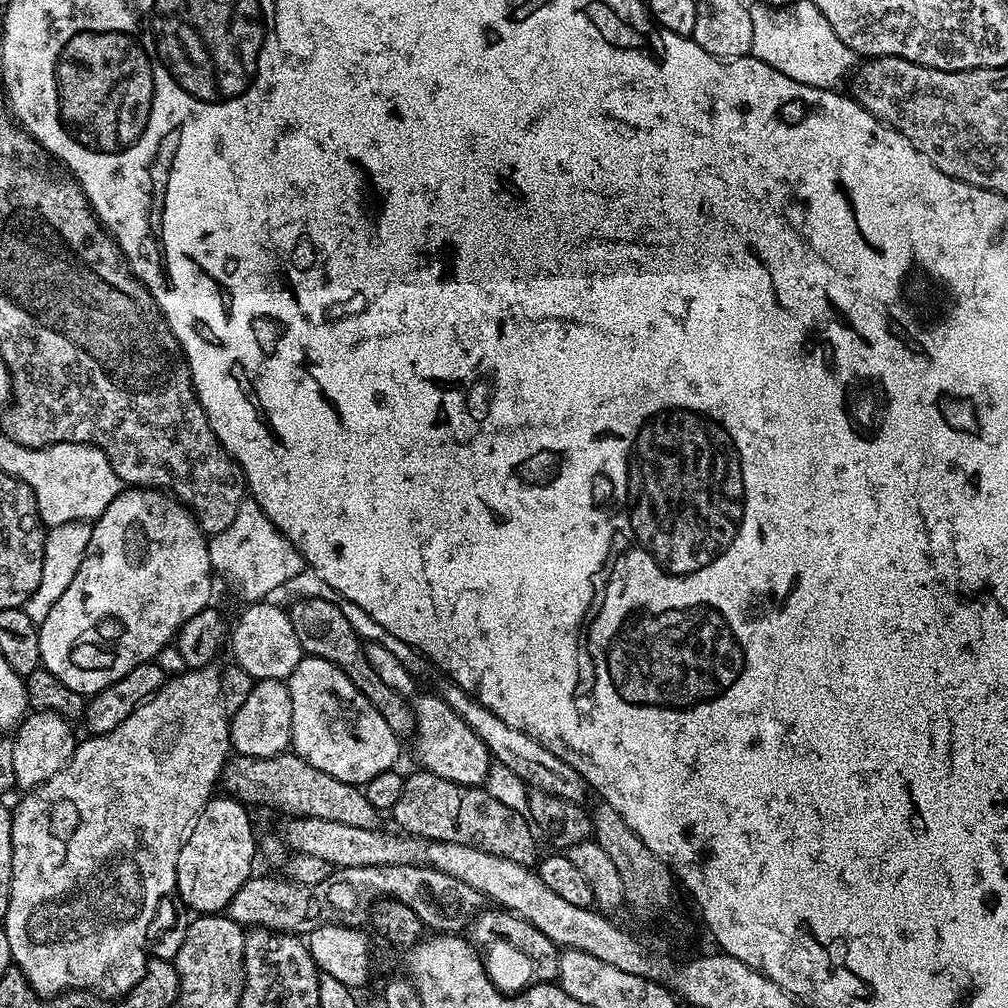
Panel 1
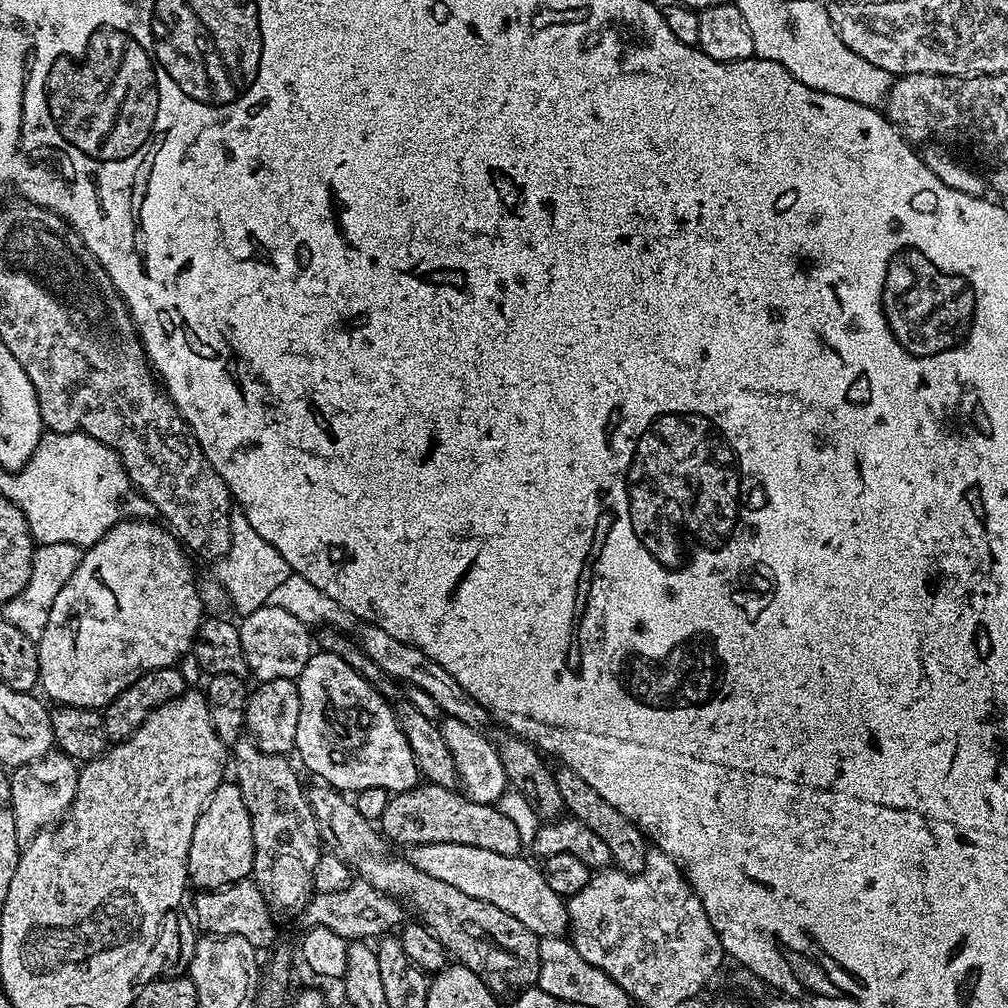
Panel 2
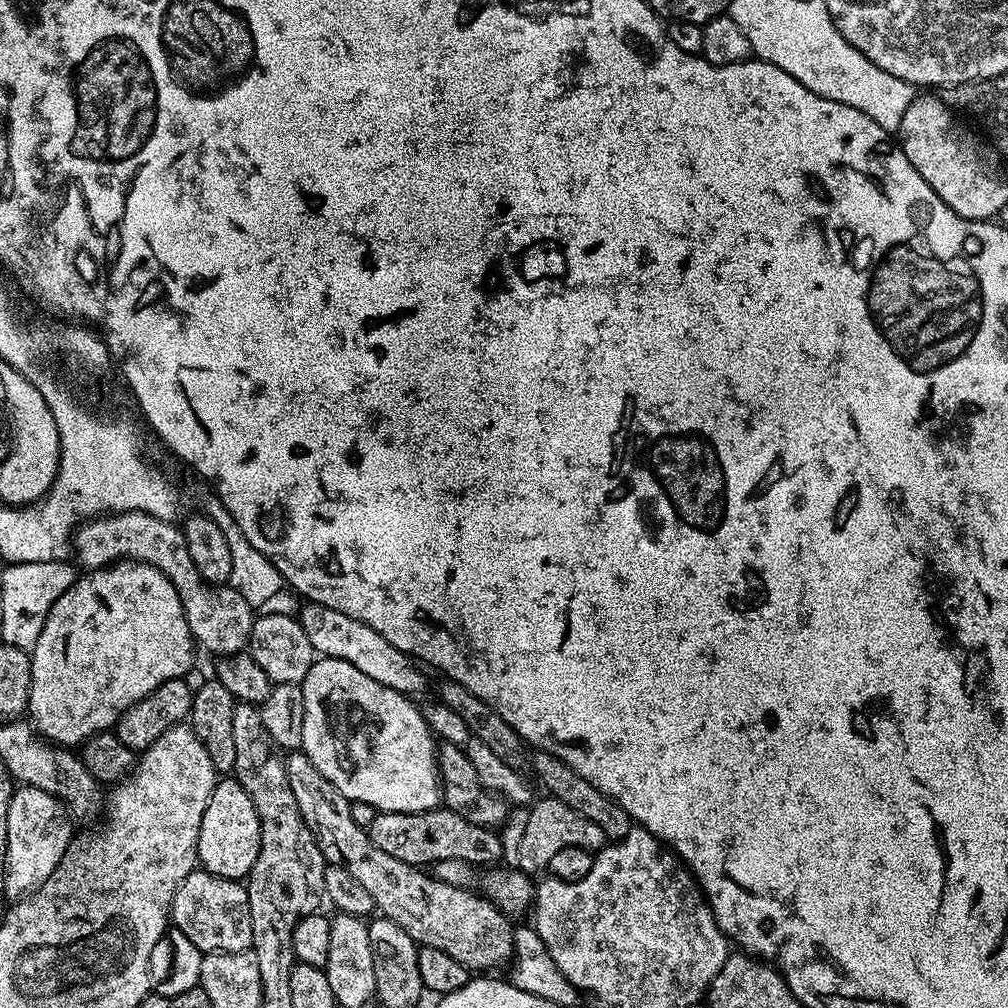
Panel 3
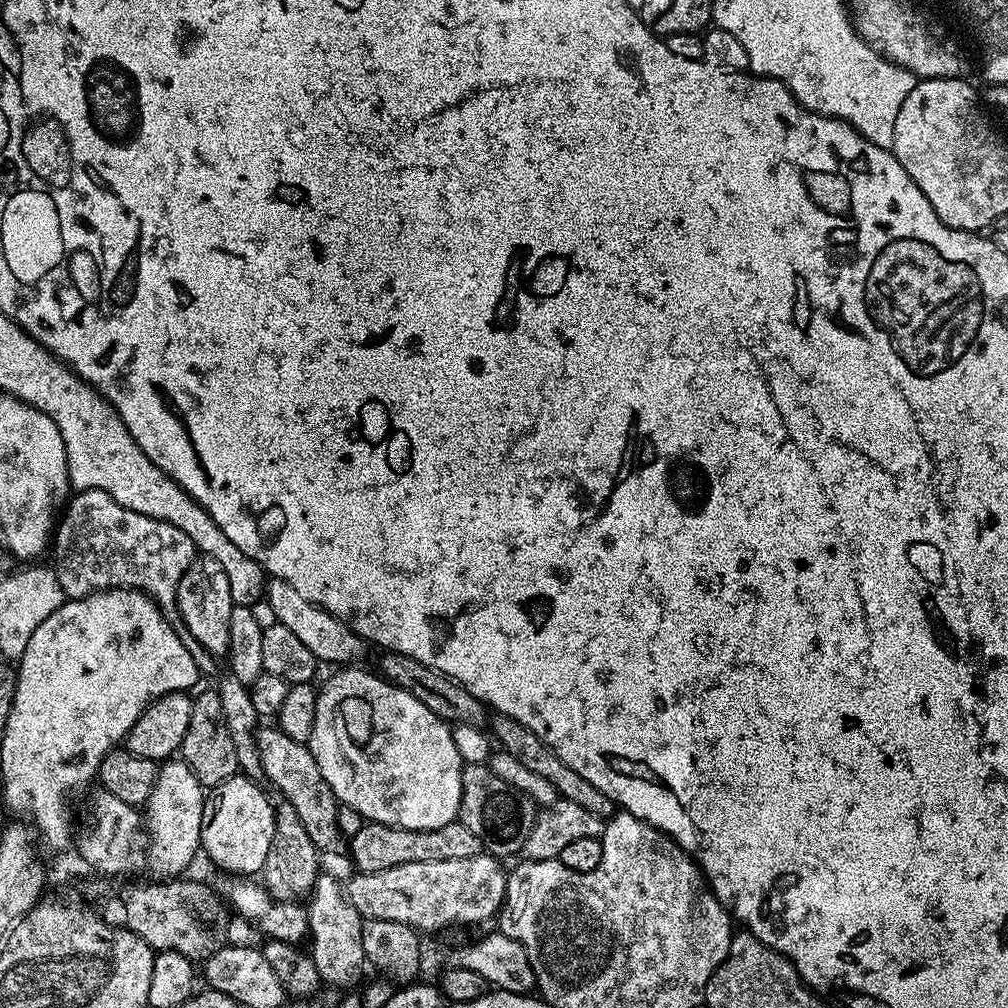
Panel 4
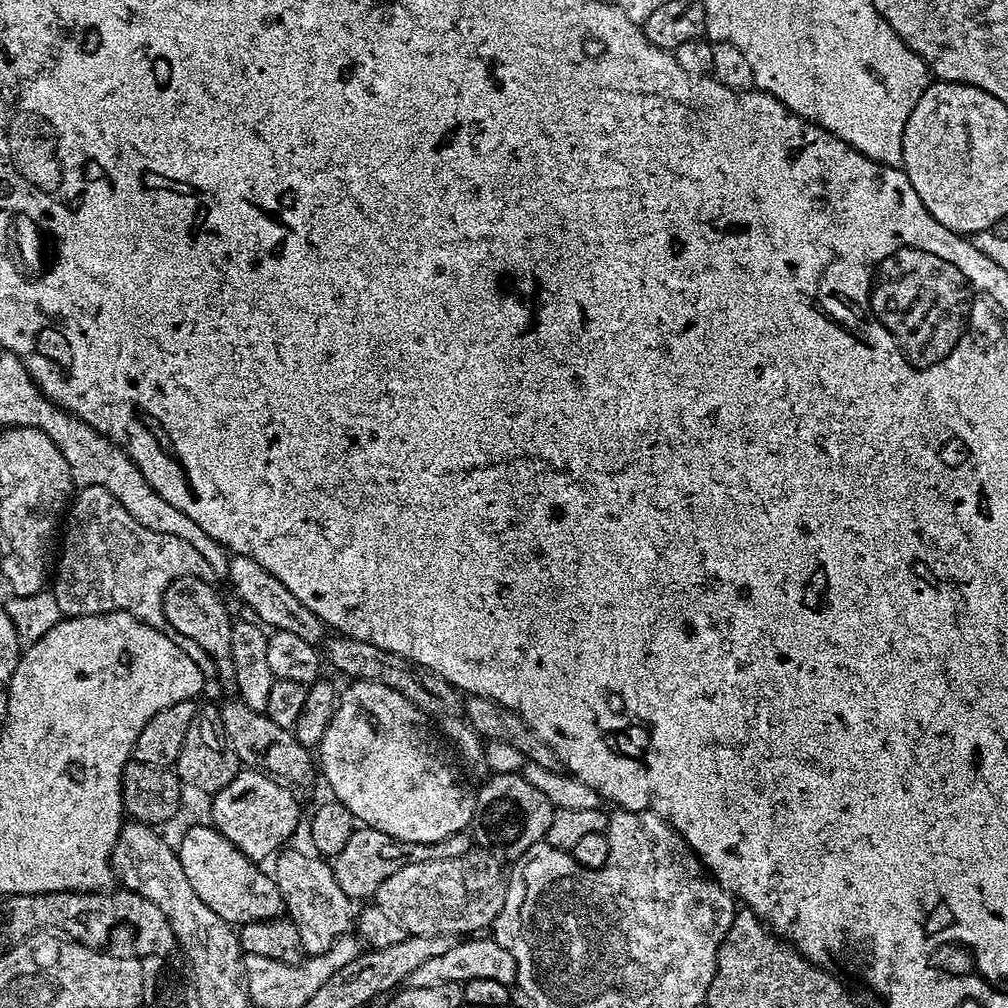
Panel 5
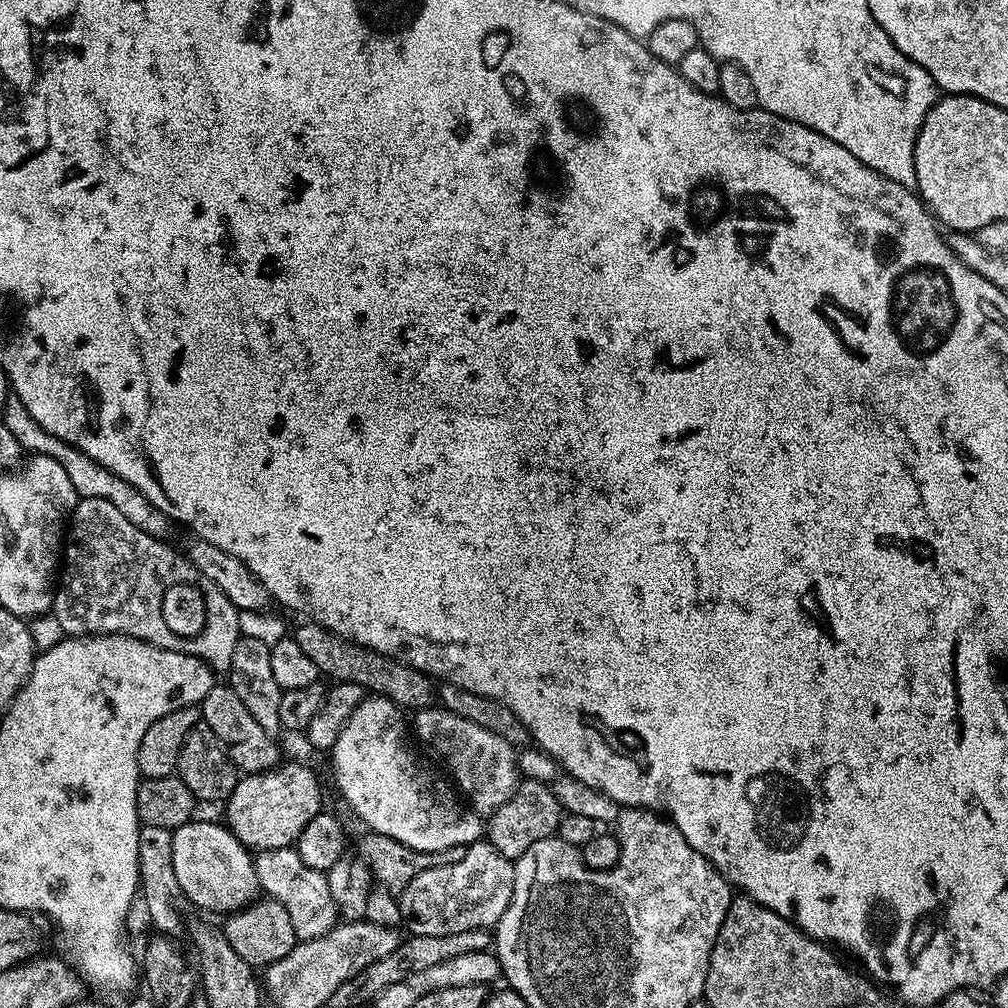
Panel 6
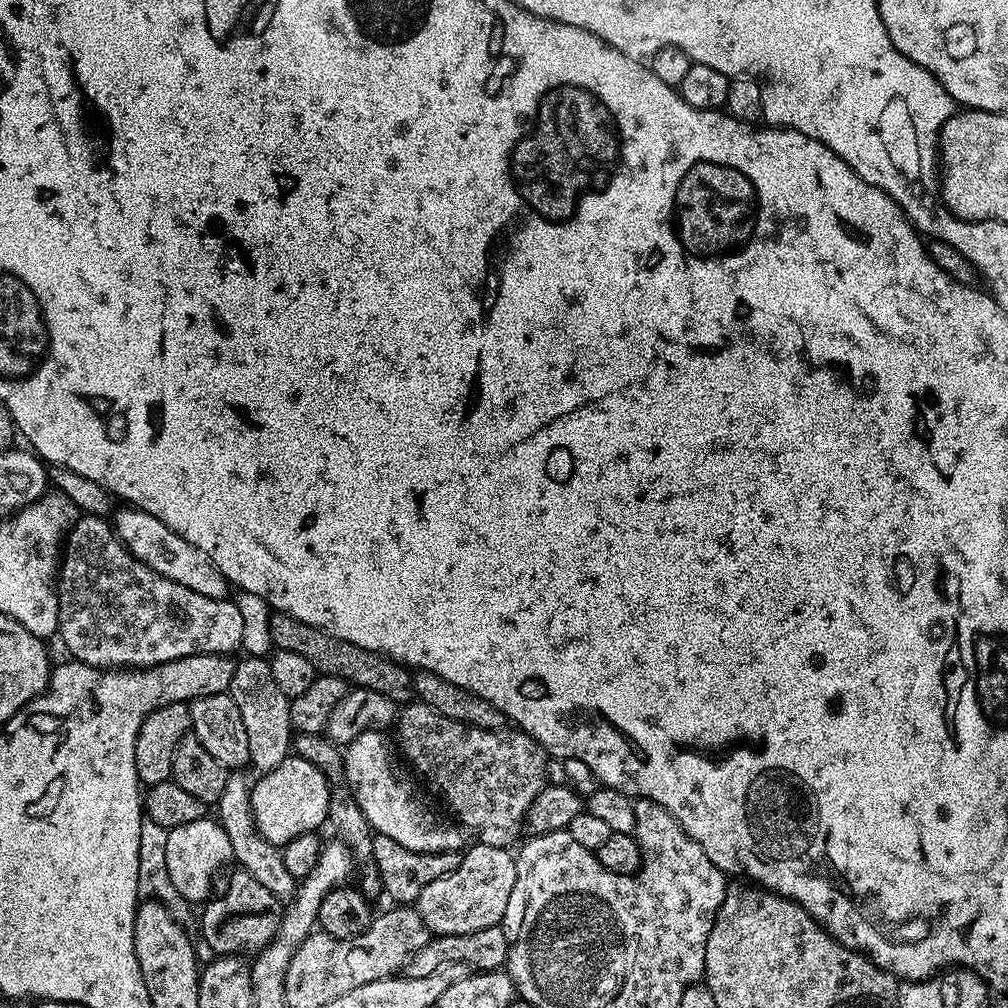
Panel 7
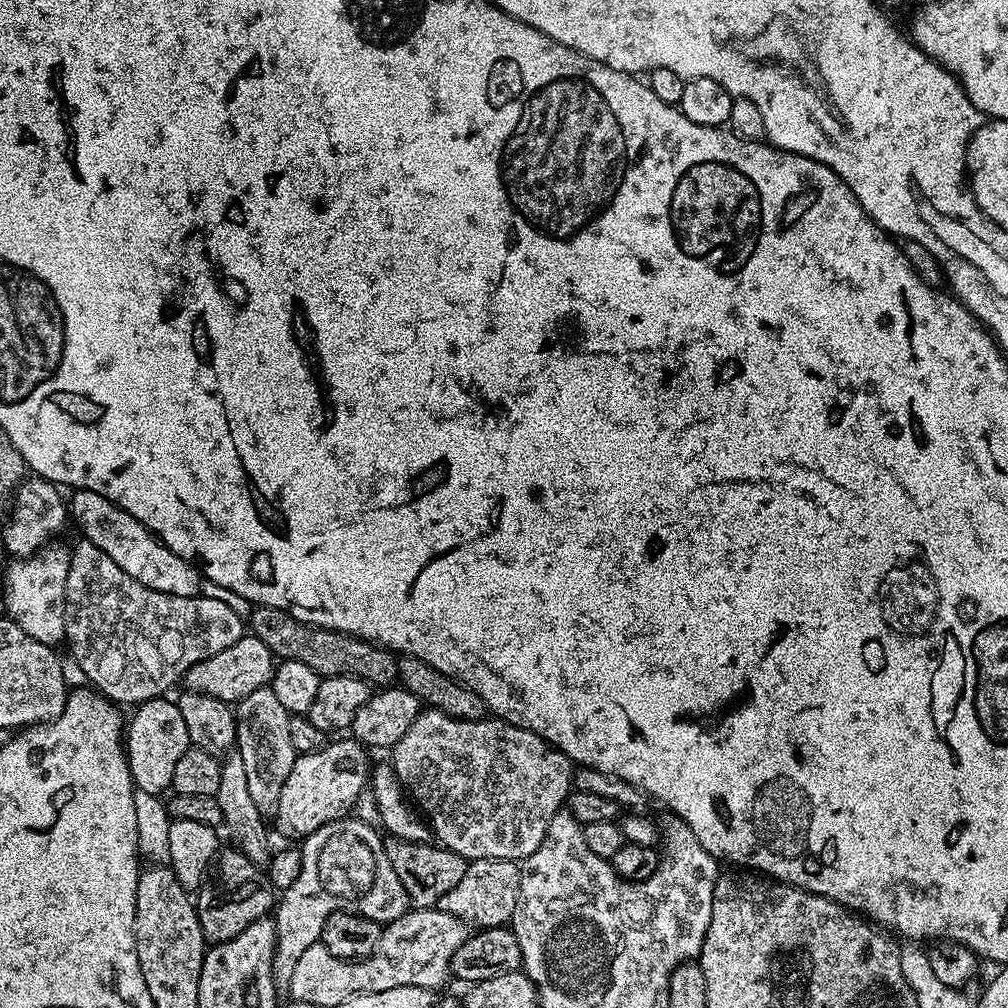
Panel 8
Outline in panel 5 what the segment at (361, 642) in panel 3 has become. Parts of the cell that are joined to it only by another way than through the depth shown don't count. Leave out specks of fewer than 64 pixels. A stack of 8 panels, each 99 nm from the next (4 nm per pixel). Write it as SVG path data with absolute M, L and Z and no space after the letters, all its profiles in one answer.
M233 555L228 562L226 580L232 583L233 590L240 595L241 605L258 614L261 625L278 632L290 630L290 634L298 634L298 638L306 638L306 642L314 645L319 645L325 639L326 625L318 618L318 614L314 614L314 610L306 610L306 606L302 606L302 602L298 602L298 598L294 598L294 594L290 594L290 590L286 590L278 578L274 578L274 574L258 566L258 562Z

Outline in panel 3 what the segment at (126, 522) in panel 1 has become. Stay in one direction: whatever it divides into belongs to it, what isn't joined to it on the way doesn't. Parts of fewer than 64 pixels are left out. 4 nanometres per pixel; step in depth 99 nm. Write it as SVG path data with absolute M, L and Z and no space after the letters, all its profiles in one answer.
M118 560L115 564L107 564L104 568L94 568L77 575L73 584L57 601L54 602L42 632L38 635L37 644L30 651L32 657L32 681L30 682L30 698L26 709L30 717L30 723L37 733L45 741L56 746L79 746L91 736L99 732L107 732L115 725L116 720L134 702L138 702L150 694L154 689L170 680L178 680L187 677L192 668L192 648L194 649L194 637L190 626L186 622L184 607L180 601L180 595L175 586L154 566L143 564L140 560Z

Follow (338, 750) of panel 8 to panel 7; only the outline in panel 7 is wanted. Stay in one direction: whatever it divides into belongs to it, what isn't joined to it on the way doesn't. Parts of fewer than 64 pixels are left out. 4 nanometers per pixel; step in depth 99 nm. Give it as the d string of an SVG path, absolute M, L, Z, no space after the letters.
M295 754L283 760L274 770L263 773L260 781L251 785L252 797L250 806L254 814L254 822L266 838L266 842L283 846L290 843L298 834L316 832L325 827L330 806L330 790L328 779L318 770L318 766L310 766L306 758Z

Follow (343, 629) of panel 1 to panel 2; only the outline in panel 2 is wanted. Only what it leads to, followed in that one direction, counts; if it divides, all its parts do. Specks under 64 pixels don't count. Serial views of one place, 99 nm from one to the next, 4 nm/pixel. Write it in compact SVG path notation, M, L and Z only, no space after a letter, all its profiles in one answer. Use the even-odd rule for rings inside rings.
M324 630L321 636L318 636L318 644L325 652L332 652L341 658L353 668L359 676L365 676L374 687L381 692L385 700L395 702L394 711L398 726L406 734L406 740L410 742L410 750L414 754L416 764L420 767L421 777L427 783L446 786L447 788L456 788L458 777L456 767L454 766L454 754L450 754L450 746L446 746L446 738L442 738L442 730L439 723L430 718L426 718L414 706L413 702L405 699L405 689L390 676L385 676L384 671L375 664L375 662L363 652L355 643L347 640L347 635L341 634L336 630ZM340 635L340 636L339 636ZM396 700L399 700L398 702Z

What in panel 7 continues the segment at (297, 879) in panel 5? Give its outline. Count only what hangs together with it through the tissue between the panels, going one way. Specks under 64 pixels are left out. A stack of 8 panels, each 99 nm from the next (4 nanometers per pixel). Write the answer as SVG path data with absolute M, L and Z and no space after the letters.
M230 774L226 778L226 790L222 790L222 798L214 808L214 811L220 815L217 816L218 823L222 826L224 838L230 842L232 860L240 863L237 865L243 871L258 878L258 882L262 882L262 886L266 886L266 890L270 890L270 894L281 898L291 898L296 895L297 877L292 876L290 870L286 870L286 862L281 849L275 844L266 842L266 838L262 838L262 834L254 822L254 814L250 806L251 797L250 780L247 780L244 774Z

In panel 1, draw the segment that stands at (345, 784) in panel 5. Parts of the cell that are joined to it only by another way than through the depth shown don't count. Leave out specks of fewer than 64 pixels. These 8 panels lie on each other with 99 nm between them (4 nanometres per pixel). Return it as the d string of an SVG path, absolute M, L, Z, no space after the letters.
M305 656L298 662L294 674L288 677L286 683L290 690L290 702L294 706L291 747L295 755L310 762L310 766L322 770L322 774L330 774L342 782L357 786L363 786L370 778L383 772L391 772L397 767L401 737L396 736L390 726L386 726L382 714L378 714L366 694L362 694L338 666L317 656Z

